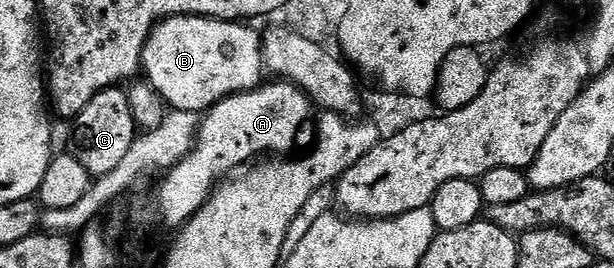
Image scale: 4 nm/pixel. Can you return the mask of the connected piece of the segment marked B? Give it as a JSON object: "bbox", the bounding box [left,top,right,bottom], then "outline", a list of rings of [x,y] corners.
{"bbox":[142,17,264,114],"outline":[[[167,17],[158,22],[150,33],[142,52],[145,80],[158,92],[171,110],[205,114],[214,104],[236,93],[247,93],[263,84],[264,62],[259,30],[236,21],[219,21],[212,17]]]}

